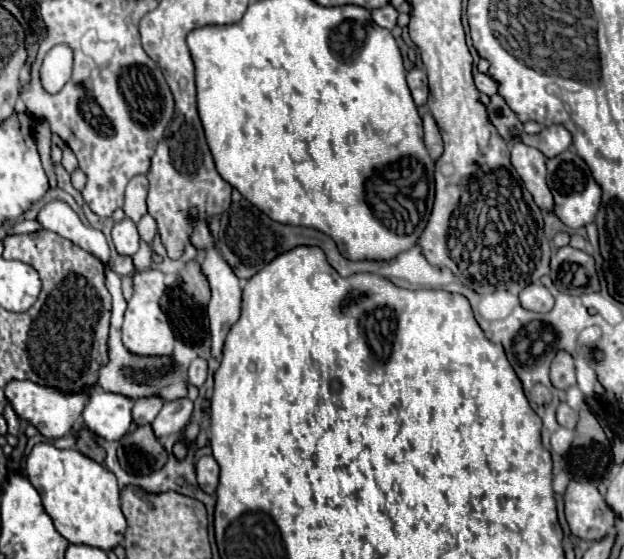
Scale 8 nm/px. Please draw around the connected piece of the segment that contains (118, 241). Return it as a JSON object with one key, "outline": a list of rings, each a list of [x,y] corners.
{"outline":[[[124,219],[122,223],[116,223],[112,229],[112,241],[118,253],[132,257],[140,247],[140,237],[136,231],[136,225],[130,219]]]}

